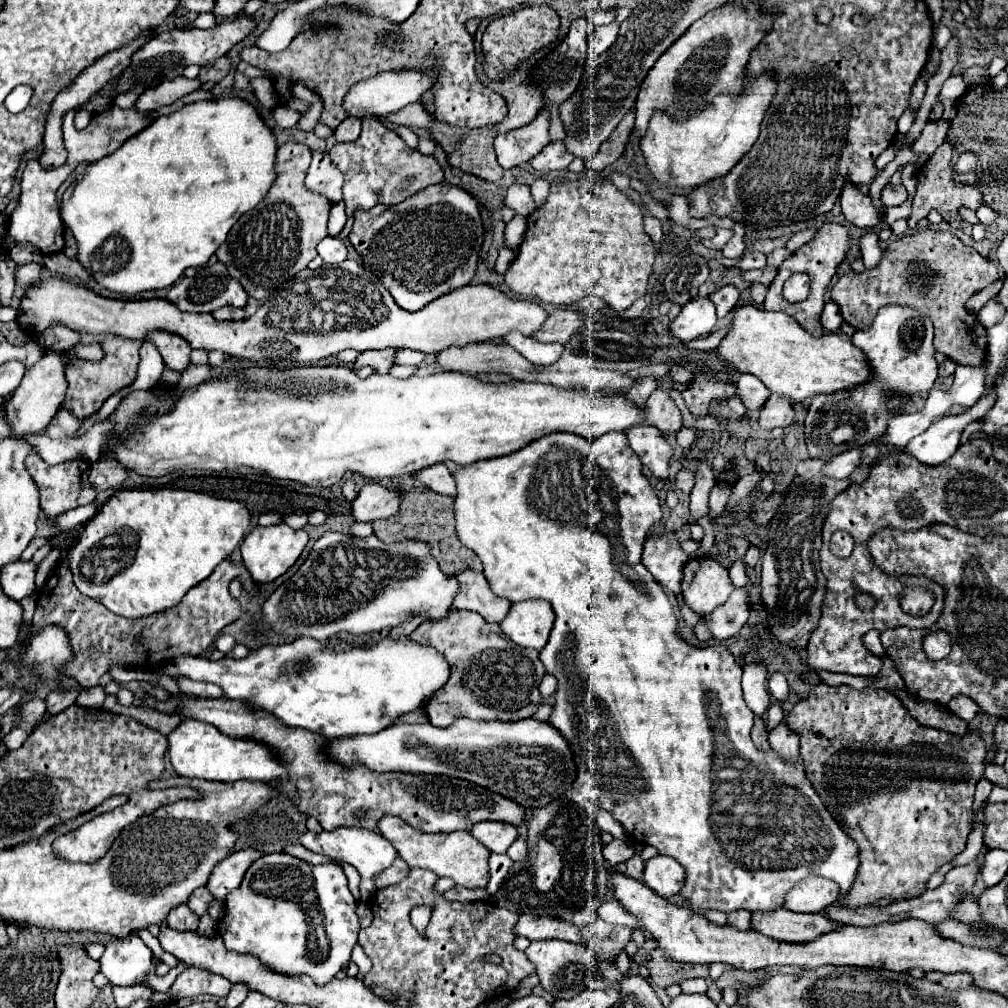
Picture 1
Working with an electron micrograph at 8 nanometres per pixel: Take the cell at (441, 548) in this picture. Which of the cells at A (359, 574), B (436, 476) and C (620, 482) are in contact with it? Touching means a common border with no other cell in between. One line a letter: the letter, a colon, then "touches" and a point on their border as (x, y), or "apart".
A: touches (428, 547)
B: touches (441, 493)
C: touches (460, 541)

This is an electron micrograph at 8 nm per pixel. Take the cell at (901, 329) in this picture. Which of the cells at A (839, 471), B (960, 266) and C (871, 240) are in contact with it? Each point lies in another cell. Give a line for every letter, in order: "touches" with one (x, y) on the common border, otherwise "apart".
A: touches (851, 448)
B: touches (910, 307)
C: apart

